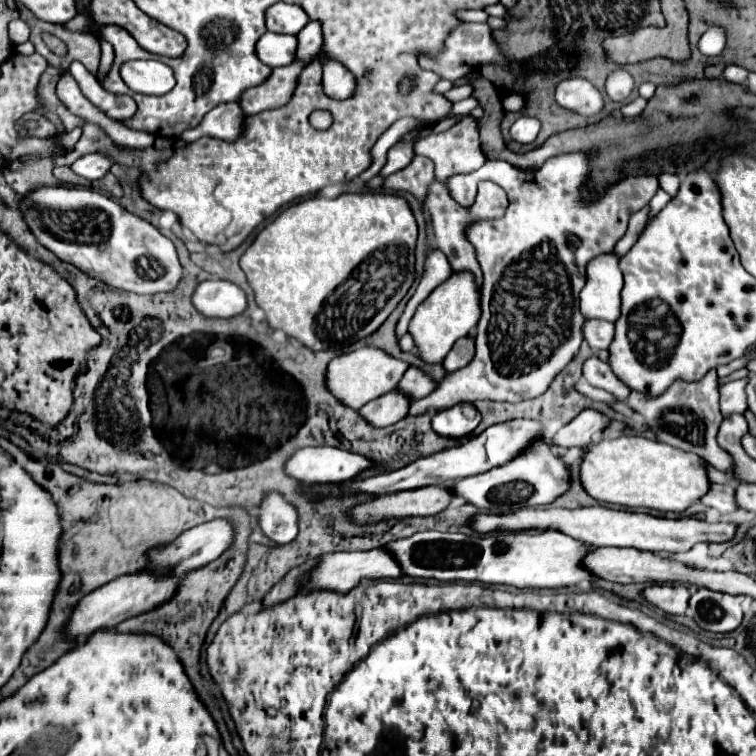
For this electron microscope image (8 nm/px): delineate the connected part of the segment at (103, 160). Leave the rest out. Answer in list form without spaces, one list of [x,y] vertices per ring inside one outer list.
[[[90,153],[90,155],[80,157],[72,165],[72,171],[86,177],[86,179],[102,179],[110,171],[112,165],[114,165],[112,157],[102,155],[102,153]]]

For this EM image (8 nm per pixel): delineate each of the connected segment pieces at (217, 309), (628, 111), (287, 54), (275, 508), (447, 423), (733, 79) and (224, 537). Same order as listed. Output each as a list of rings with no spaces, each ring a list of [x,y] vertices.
[[[208,279],[196,287],[192,303],[204,317],[236,317],[246,309],[246,295],[230,281]]]
[[[638,97],[638,99],[634,99],[632,103],[628,103],[628,105],[622,107],[622,115],[624,115],[624,117],[636,117],[636,115],[642,113],[644,107],[646,107],[646,99],[644,99],[644,97]]]
[[[264,33],[256,45],[256,53],[262,63],[268,67],[284,67],[294,61],[294,49],[298,41],[294,35],[280,35],[280,33]]]
[[[270,493],[258,511],[260,529],[268,539],[278,545],[286,545],[294,541],[298,535],[298,513],[292,505],[288,505],[278,493]]]
[[[460,403],[436,413],[432,417],[432,429],[442,437],[466,439],[466,435],[470,435],[478,427],[480,419],[482,417],[472,403]]]
[[[730,65],[722,73],[722,79],[730,81],[730,83],[746,83],[746,77],[748,77],[748,71],[738,67],[738,65]]]
[[[214,519],[210,523],[204,523],[200,527],[184,531],[170,545],[160,545],[158,549],[150,549],[150,553],[146,553],[150,559],[148,569],[154,571],[154,569],[162,569],[162,567],[174,567],[174,577],[184,577],[186,573],[200,569],[200,567],[212,563],[218,555],[222,555],[222,551],[230,545],[232,537],[234,537],[232,525],[224,519]]]

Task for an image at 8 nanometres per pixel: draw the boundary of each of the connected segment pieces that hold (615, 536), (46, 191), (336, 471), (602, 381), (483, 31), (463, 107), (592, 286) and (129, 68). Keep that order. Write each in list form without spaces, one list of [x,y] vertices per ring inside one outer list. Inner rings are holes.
[[[602,505],[596,507],[580,507],[580,509],[516,509],[510,513],[476,513],[470,521],[468,527],[476,535],[486,535],[494,531],[510,531],[518,533],[524,529],[536,529],[536,531],[546,531],[546,529],[558,529],[560,533],[566,533],[568,537],[574,537],[590,547],[632,547],[638,551],[688,551],[692,545],[698,541],[706,543],[722,543],[734,537],[736,523],[706,523],[698,521],[694,517],[674,521],[674,519],[660,519],[644,513],[628,513],[628,511],[614,511]]]
[[[64,185],[36,187],[22,197],[20,211],[40,245],[110,287],[152,295],[172,291],[182,277],[182,265],[168,237],[146,219],[136,217],[110,197],[92,189],[68,189]]]
[[[304,447],[284,463],[288,477],[300,483],[344,483],[374,469],[376,463],[360,453],[338,447]]]
[[[592,355],[590,359],[584,361],[584,365],[582,365],[582,375],[584,375],[584,379],[586,379],[590,385],[600,387],[600,389],[612,393],[618,401],[624,401],[624,399],[630,395],[628,387],[610,371],[610,365],[608,365],[608,363],[602,363],[596,355]]]
[[[460,23],[458,27],[454,27],[450,31],[450,35],[446,37],[446,47],[438,57],[418,57],[418,63],[422,69],[440,73],[440,75],[468,75],[468,71],[476,69],[476,65],[482,63],[494,63],[500,65],[500,61],[506,61],[506,57],[502,57],[500,49],[492,43],[492,33],[488,23]]]
[[[468,97],[468,99],[460,101],[460,103],[454,103],[452,109],[450,109],[450,113],[448,113],[446,117],[442,117],[442,119],[448,119],[448,117],[464,117],[464,115],[468,115],[474,107],[476,107],[474,97]]]
[[[600,255],[588,263],[588,281],[580,293],[580,313],[586,319],[616,321],[620,315],[622,271],[618,257]]]
[[[154,59],[124,63],[120,67],[120,77],[132,91],[144,95],[164,95],[176,85],[174,71],[166,63]]]

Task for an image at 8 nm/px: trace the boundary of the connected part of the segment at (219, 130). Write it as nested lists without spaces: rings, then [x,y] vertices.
[[[222,103],[218,107],[214,107],[198,127],[182,133],[182,137],[178,137],[184,143],[196,141],[200,137],[216,137],[216,139],[226,139],[226,141],[234,141],[240,137],[242,129],[244,129],[244,119],[246,115],[242,113],[240,105],[234,103]]]

